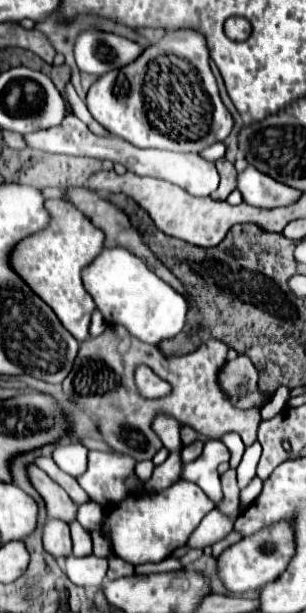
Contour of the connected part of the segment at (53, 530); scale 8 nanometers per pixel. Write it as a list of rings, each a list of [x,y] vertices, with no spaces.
[[[47,518],[43,526],[43,546],[55,558],[71,554],[71,536],[67,522],[57,518]]]

